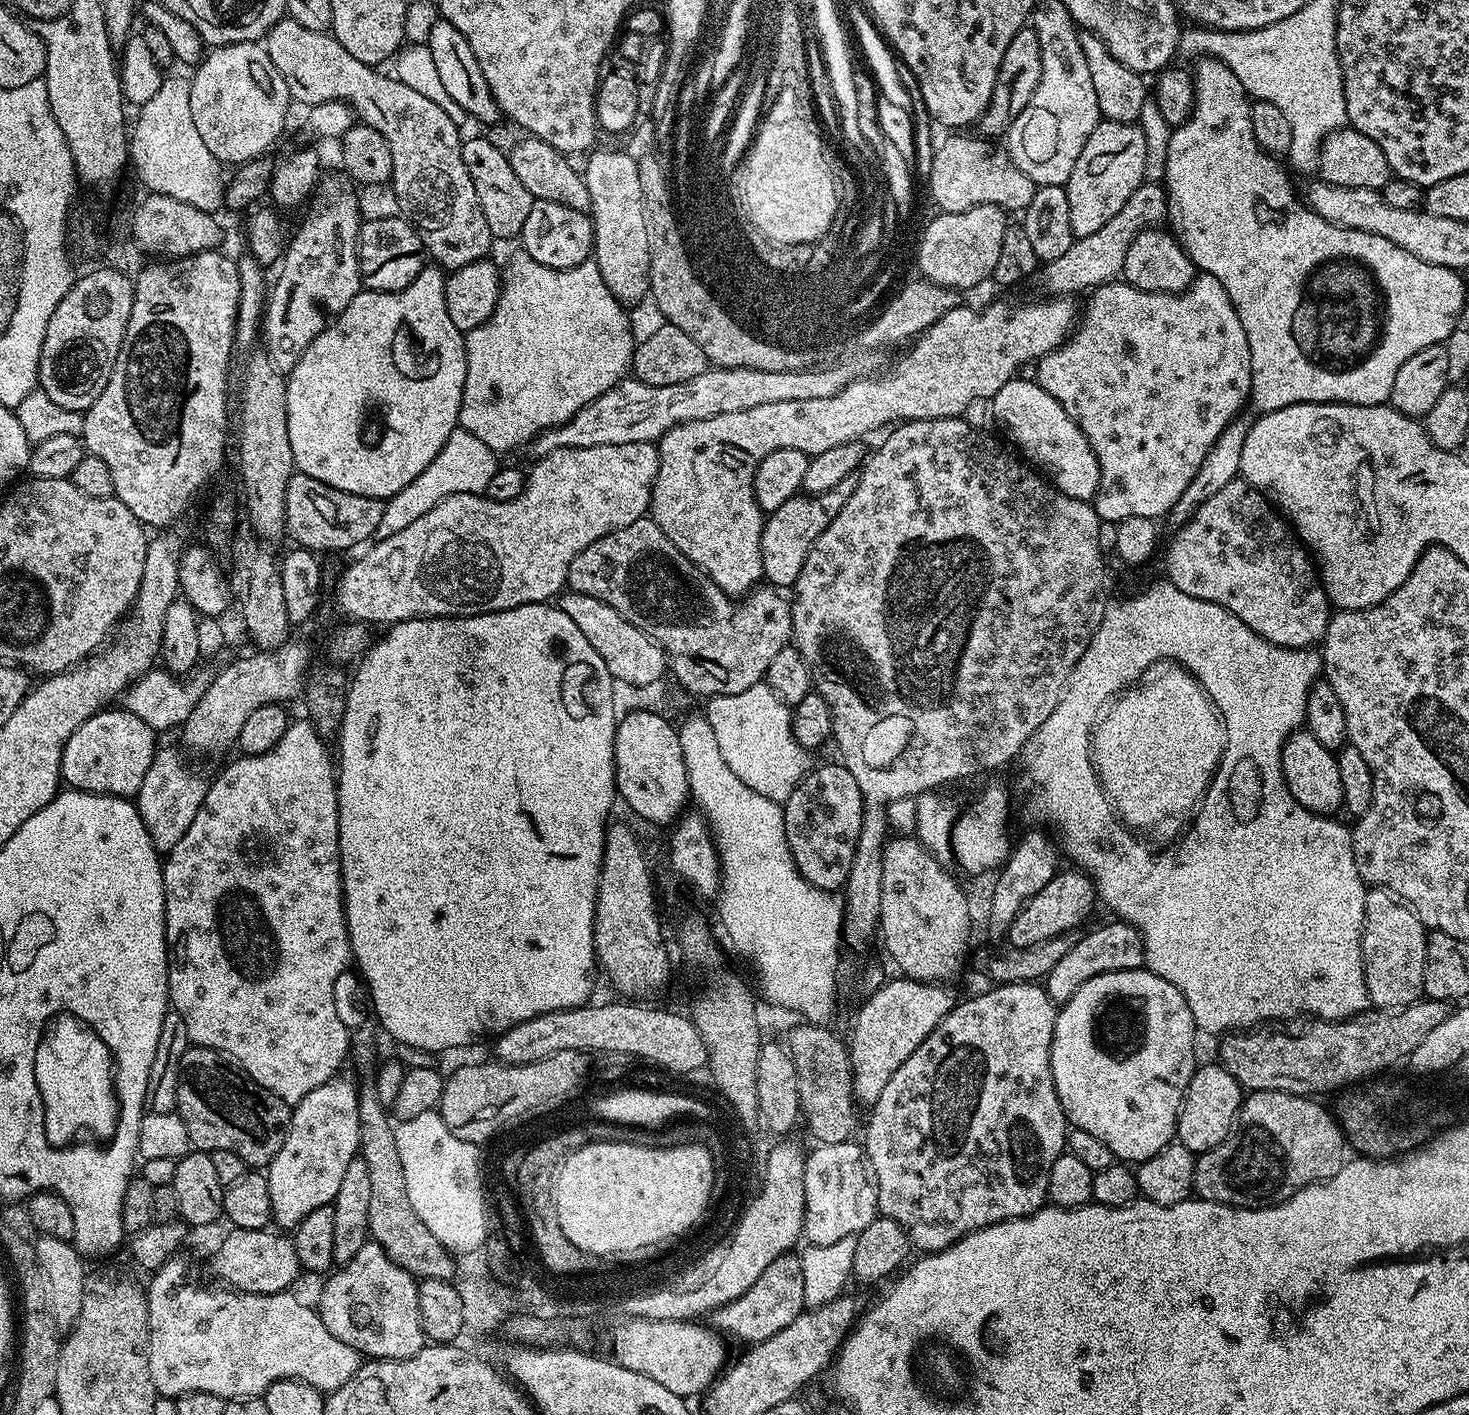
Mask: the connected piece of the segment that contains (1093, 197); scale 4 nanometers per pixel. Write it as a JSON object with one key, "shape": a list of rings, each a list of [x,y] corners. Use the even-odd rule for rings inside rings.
{"shape":[[[1101,119],[1090,138],[1086,138],[1086,146],[1082,146],[1082,154],[1078,154],[1078,162],[1074,162],[1074,170],[1066,185],[1073,237],[1095,234],[1101,226],[1106,226],[1106,222],[1126,206],[1130,194],[1145,183],[1145,170],[1146,134],[1142,134],[1139,123]]]}

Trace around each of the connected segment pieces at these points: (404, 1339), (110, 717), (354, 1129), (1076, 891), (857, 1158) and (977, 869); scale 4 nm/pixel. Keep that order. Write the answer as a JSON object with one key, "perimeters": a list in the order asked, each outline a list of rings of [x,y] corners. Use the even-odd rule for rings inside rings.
{"perimeters":[[[[366,1242],[350,1262],[339,1265],[327,1277],[324,1289],[320,1292],[318,1311],[326,1330],[346,1342],[361,1357],[374,1360],[405,1360],[414,1358],[418,1350],[426,1346],[426,1337],[418,1314],[418,1280],[402,1266],[398,1266],[386,1254],[386,1250],[375,1242]]],[[[112,706],[95,712],[78,726],[78,730],[74,730],[74,734],[70,734],[66,742],[60,767],[63,783],[77,792],[135,797],[156,753],[156,736],[157,729],[148,726],[138,714],[124,711],[123,707]]],[[[338,1074],[329,1079],[316,1090],[302,1098],[293,1107],[291,1126],[288,1128],[286,1142],[282,1149],[267,1165],[266,1175],[270,1186],[270,1206],[273,1221],[281,1229],[292,1230],[300,1224],[314,1210],[327,1208],[335,1198],[339,1183],[346,1174],[346,1167],[357,1159],[360,1150],[360,1127],[358,1126],[358,1088],[357,1085],[344,1076]]],[[[1072,866],[1066,868],[1057,871],[1056,876],[1050,878],[1050,882],[1046,882],[1046,886],[1042,886],[1042,890],[1038,890],[1038,894],[1034,894],[1034,898],[1030,898],[1030,902],[1026,902],[1026,906],[1022,906],[1018,918],[1014,918],[1014,922],[1009,926],[1006,933],[1007,943],[1011,947],[1038,946],[1038,942],[1046,942],[1050,938],[1062,935],[1063,932],[1077,931],[1081,927],[1079,924],[1091,914],[1092,907],[1097,907],[1098,897],[1094,881],[1082,870],[1077,870]]],[[[849,1142],[847,1144],[821,1144],[813,1147],[805,1155],[804,1158],[804,1231],[802,1233],[803,1239],[808,1244],[817,1244],[818,1246],[830,1246],[830,1242],[838,1242],[842,1238],[847,1236],[854,1236],[866,1230],[866,1226],[870,1226],[870,1222],[874,1222],[878,1215],[878,1209],[876,1206],[876,1181],[873,1180],[871,1171],[868,1167],[868,1161],[864,1155],[864,1149],[859,1143]]],[[[988,784],[980,792],[980,797],[969,806],[963,809],[962,815],[957,819],[956,826],[952,830],[952,847],[950,849],[951,859],[956,859],[956,864],[964,872],[972,876],[980,876],[983,872],[995,873],[1008,859],[1008,853],[1014,847],[1013,837],[1008,837],[1008,815],[1012,812],[1012,800],[1008,792],[1000,784]]]]}

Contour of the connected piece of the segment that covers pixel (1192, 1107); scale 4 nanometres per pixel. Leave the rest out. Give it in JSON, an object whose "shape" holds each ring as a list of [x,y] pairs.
{"shape":[[[1213,1062],[1205,1068],[1204,1065],[1197,1067],[1188,1083],[1188,1093],[1184,1095],[1184,1107],[1180,1109],[1180,1117],[1176,1119],[1175,1139],[1194,1154],[1218,1146],[1230,1135],[1245,1095],[1245,1089],[1240,1087],[1234,1074],[1230,1074],[1223,1064]]]}

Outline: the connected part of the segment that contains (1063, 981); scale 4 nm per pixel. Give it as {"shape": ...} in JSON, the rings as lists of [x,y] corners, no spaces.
{"shape":[[[1116,918],[1111,921],[1113,924],[1104,924],[1093,932],[1084,932],[1080,940],[1069,950],[1057,964],[1050,974],[1044,977],[1042,987],[1048,991],[1052,1003],[1059,1006],[1065,1004],[1090,978],[1098,978],[1098,974],[1107,972],[1129,972],[1135,968],[1143,969],[1144,962],[1144,939],[1140,931],[1132,924],[1126,924],[1123,920]]]}

